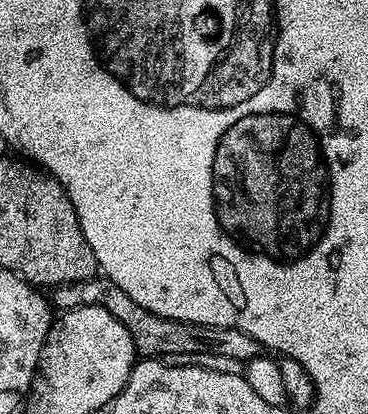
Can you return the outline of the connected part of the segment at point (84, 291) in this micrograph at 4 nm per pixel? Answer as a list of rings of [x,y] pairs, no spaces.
[[[104,278],[84,280],[78,284],[59,284],[52,289],[52,292],[51,304],[57,310],[78,308],[84,304],[98,304],[111,310],[111,314],[115,314],[115,318],[119,318],[119,322],[127,326],[133,339],[136,355],[141,358],[161,358],[166,355],[164,352],[178,352],[181,355],[178,357],[181,358],[214,356],[248,362],[262,355],[263,352],[263,345],[260,341],[243,330],[235,330],[231,326],[211,326],[210,324],[196,324],[190,320],[163,318],[136,304],[130,296],[123,294],[123,290],[119,290],[119,286],[115,286],[110,280]]]

